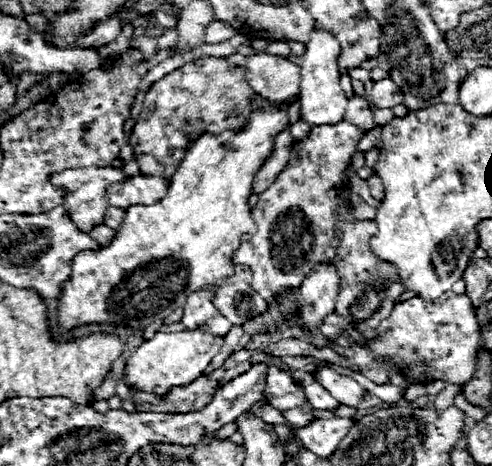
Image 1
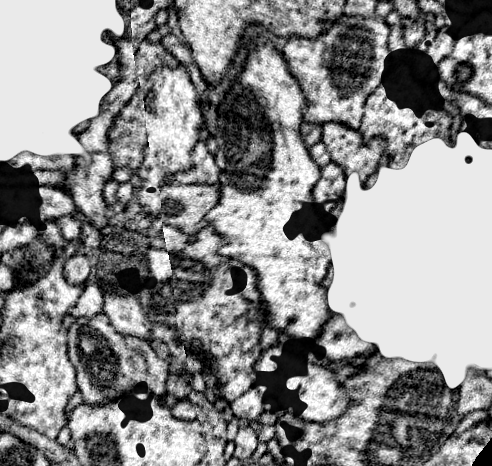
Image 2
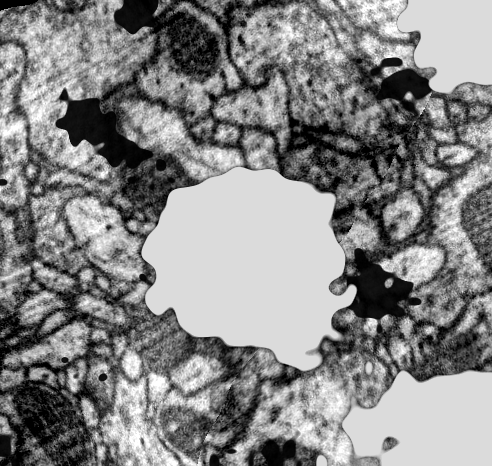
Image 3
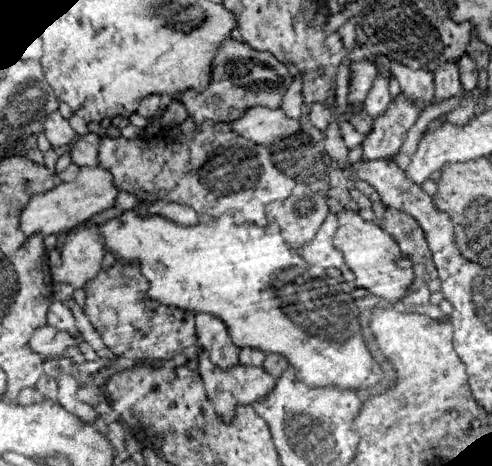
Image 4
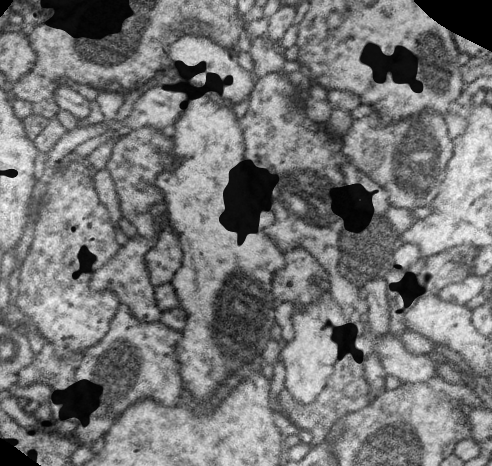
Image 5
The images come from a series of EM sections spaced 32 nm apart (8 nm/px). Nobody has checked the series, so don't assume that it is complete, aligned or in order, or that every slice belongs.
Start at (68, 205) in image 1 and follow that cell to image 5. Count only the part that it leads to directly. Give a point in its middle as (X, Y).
(125, 278)

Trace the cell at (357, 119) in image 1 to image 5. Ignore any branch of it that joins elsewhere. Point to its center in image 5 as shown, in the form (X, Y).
(266, 59)

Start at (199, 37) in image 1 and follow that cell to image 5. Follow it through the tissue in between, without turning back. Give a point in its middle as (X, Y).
(71, 101)

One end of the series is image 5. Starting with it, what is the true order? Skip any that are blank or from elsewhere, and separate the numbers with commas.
5, 3, 2, 4, 1

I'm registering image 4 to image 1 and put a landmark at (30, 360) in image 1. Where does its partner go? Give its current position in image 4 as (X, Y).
(430, 392)

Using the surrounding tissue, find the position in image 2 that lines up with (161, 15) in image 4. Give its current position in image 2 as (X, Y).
(111, 462)

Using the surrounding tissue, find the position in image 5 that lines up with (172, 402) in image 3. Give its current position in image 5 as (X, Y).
(404, 200)

